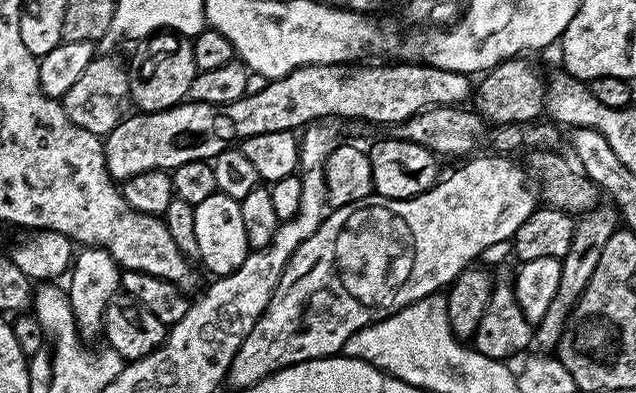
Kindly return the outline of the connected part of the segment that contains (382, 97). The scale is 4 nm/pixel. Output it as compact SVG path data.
M360 63L355 67L349 67L347 64L342 65L307 65L306 67L300 67L295 69L286 75L285 77L279 77L276 81L270 81L268 86L263 88L261 92L256 95L244 94L237 101L231 101L230 103L202 103L201 101L193 101L191 99L185 99L180 102L179 105L170 107L169 109L163 109L162 111L154 111L153 113L141 113L139 111L133 112L131 115L125 116L117 123L112 130L110 130L103 138L104 143L104 158L106 159L106 167L108 168L108 176L117 183L123 183L130 180L134 175L142 175L146 171L151 169L162 169L165 171L171 171L182 167L182 163L194 163L195 161L212 161L222 151L239 146L240 142L250 139L250 135L267 135L270 131L300 131L305 127L321 121L323 119L336 119L332 117L353 117L356 121L370 121L374 125L389 125L389 127L395 127L400 125L406 119L410 119L414 115L418 115L422 111L427 109L433 109L435 105L459 105L463 106L464 101L473 96L474 93L474 81L467 73L459 73L458 71L442 71L438 67L433 65L426 65L423 63L392 63L396 65L364 65L368 63Z

